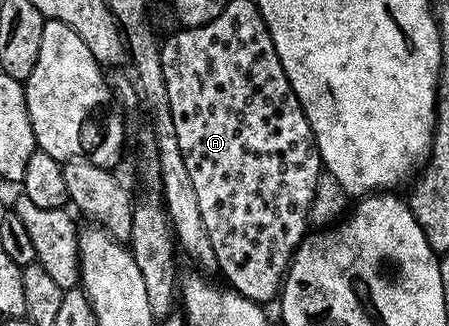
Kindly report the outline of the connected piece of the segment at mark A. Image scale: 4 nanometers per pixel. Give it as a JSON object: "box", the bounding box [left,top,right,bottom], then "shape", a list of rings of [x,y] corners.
{"box":[160,17,322,305],"shape":[[[221,17],[201,27],[177,30],[177,35],[166,38],[160,45],[162,61],[162,77],[166,77],[166,94],[170,96],[170,113],[174,117],[174,133],[178,137],[178,149],[182,149],[182,161],[186,161],[186,170],[190,172],[190,182],[194,185],[194,193],[198,196],[198,209],[202,212],[202,223],[206,225],[206,235],[210,237],[210,245],[214,245],[214,255],[219,274],[228,278],[227,286],[237,291],[242,297],[261,305],[279,296],[284,276],[292,264],[292,255],[296,247],[310,231],[310,208],[316,196],[316,186],[322,174],[320,154],[310,129],[310,121],[306,121],[306,113],[298,101],[292,88],[292,82],[282,69],[282,61],[274,49],[274,41],[266,29],[264,20],[228,19]]]}

